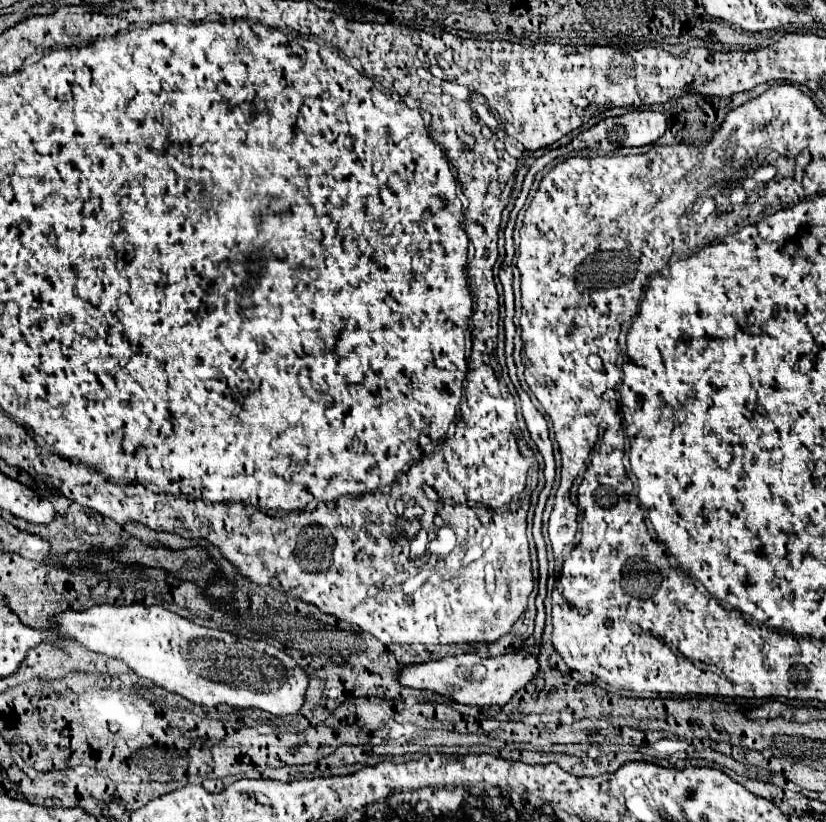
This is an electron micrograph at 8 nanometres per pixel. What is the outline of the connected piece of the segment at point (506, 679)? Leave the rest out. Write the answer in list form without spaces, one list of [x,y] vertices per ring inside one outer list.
[[[538,597],[536,601],[538,615],[536,615],[536,629],[534,637],[522,643],[520,649],[498,655],[498,657],[478,657],[474,653],[456,655],[456,657],[442,657],[428,663],[418,663],[404,667],[400,673],[400,683],[414,689],[430,689],[442,695],[450,695],[458,703],[466,705],[478,705],[478,707],[490,707],[490,705],[504,705],[520,687],[524,687],[536,673],[538,673],[538,645],[540,635],[544,629],[544,603]]]

